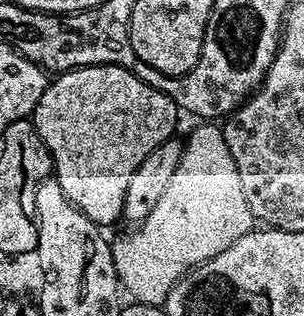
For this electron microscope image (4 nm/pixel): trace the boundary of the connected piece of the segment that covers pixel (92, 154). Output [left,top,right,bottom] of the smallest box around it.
[31,65,179,227]

